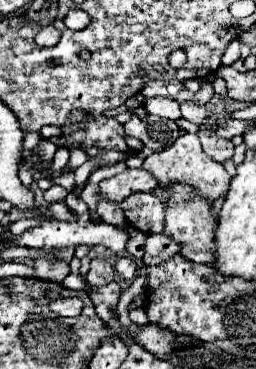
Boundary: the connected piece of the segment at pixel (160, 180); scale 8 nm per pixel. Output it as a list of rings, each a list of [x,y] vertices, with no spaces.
[[[183,134],[183,136],[177,138],[177,142],[171,148],[147,156],[145,162],[143,162],[143,170],[149,170],[149,174],[153,174],[153,178],[159,184],[159,188],[163,188],[163,190],[167,190],[169,186],[173,186],[177,182],[189,184],[211,206],[219,198],[223,198],[227,194],[229,184],[231,184],[231,176],[227,174],[227,170],[223,168],[223,164],[219,164],[219,162],[211,160],[209,156],[205,156],[205,152],[201,150],[197,134]]]

